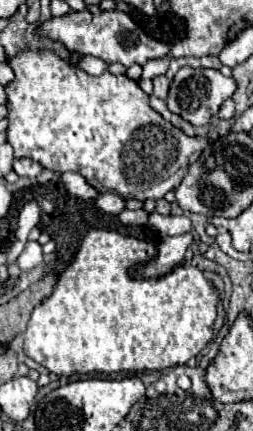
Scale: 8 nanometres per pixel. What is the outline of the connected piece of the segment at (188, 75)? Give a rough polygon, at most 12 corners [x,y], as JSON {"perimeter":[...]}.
{"perimeter":[[181,68],[167,106],[205,126],[237,84],[219,70]]}

